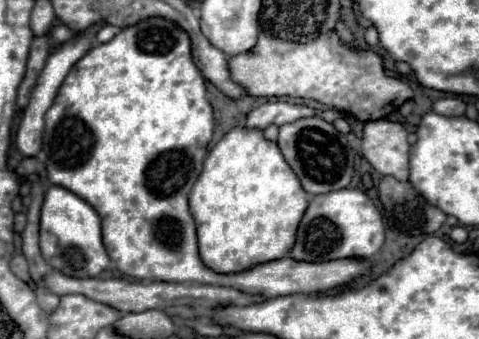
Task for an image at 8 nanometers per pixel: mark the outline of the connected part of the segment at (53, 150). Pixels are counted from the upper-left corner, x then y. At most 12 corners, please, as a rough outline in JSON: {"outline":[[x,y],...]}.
{"outline":[[190,35],[92,47],[44,119],[50,183],[128,277],[272,299],[370,259],[218,275],[188,195],[214,131]]}

